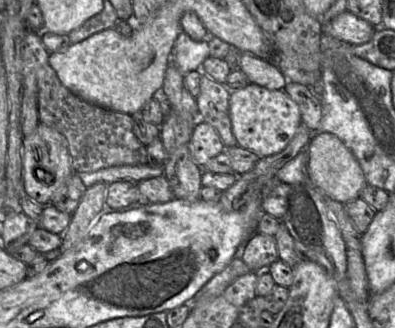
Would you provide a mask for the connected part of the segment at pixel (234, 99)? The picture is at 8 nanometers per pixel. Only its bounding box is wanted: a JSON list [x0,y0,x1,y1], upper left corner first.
[229,83,302,158]

